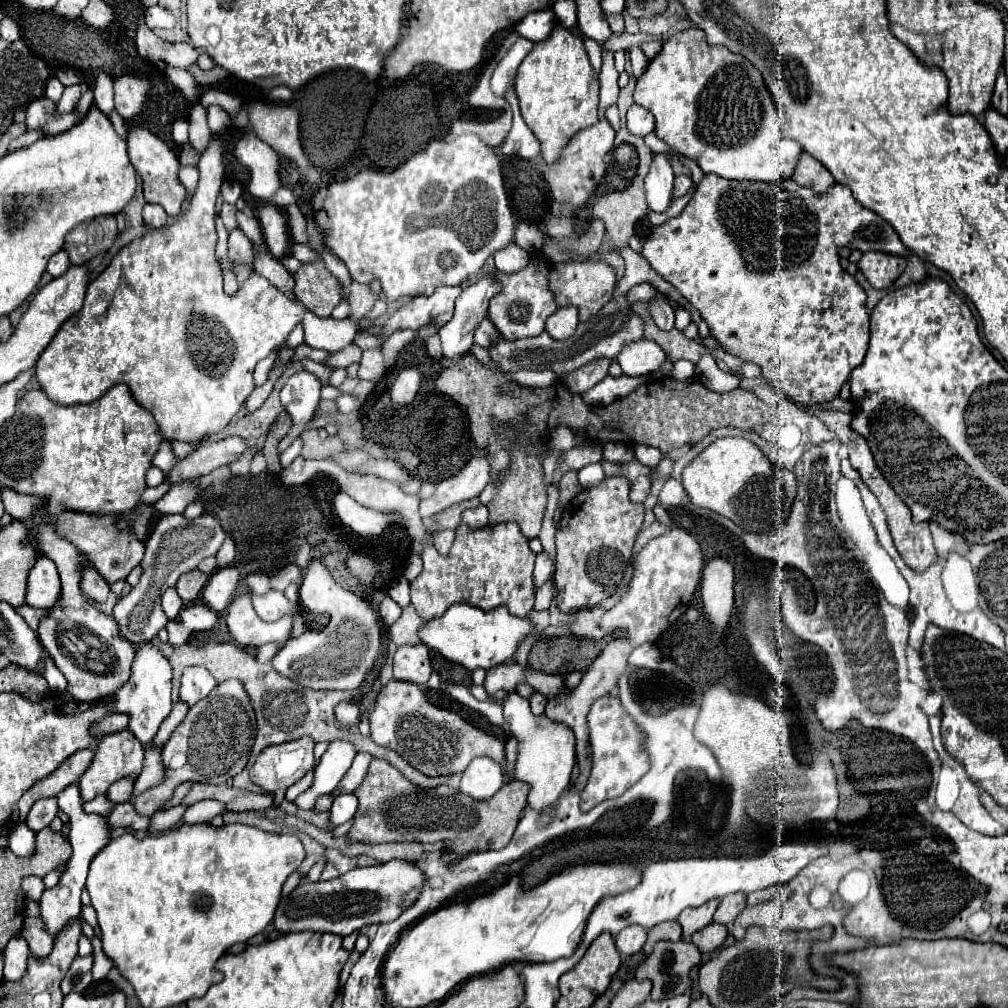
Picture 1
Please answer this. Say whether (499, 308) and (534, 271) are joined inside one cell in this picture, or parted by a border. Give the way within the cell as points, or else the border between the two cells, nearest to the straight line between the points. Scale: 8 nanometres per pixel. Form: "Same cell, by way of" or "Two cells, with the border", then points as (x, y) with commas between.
Same cell, by way of (512, 291)

